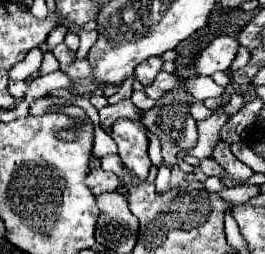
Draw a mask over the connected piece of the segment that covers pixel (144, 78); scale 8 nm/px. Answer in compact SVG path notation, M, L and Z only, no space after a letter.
M150 58L150 60L144 60L142 64L136 66L136 72L134 72L134 78L142 84L142 86L150 86L154 82L154 78L158 76L158 72L162 70L164 66L164 60L162 58Z

